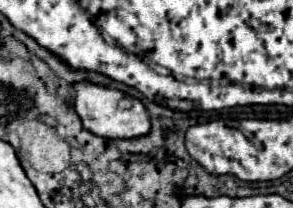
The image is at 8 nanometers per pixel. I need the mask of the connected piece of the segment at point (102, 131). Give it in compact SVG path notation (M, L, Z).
M77 83L75 89L75 111L79 113L83 127L105 139L135 139L151 131L151 121L143 103L131 95L125 95L117 89L107 89L91 83Z

